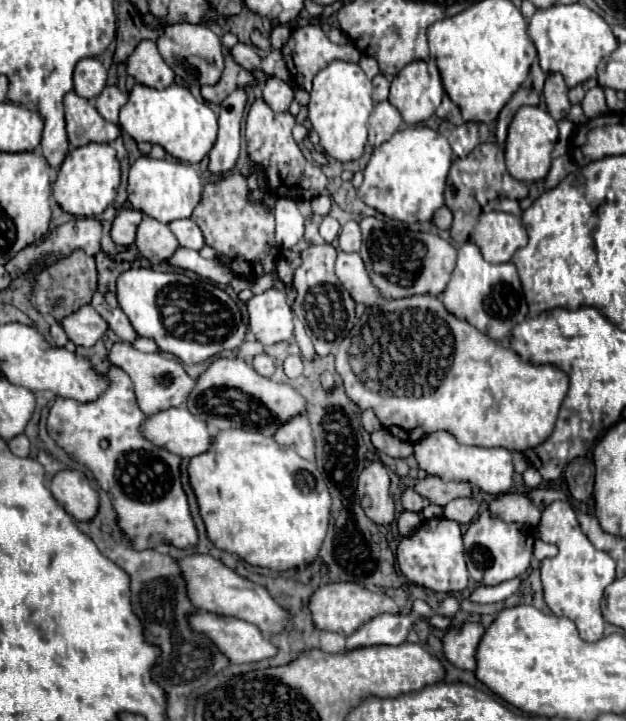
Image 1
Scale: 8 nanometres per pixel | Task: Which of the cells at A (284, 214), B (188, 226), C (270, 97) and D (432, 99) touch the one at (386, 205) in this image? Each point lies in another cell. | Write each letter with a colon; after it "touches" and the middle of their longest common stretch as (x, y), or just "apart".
A: apart
B: apart
C: apart
D: touches (414, 124)

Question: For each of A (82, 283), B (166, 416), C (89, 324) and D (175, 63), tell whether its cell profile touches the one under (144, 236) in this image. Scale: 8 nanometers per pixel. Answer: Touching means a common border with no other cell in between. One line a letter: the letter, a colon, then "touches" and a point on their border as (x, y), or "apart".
A: apart
B: apart
C: apart
D: apart

